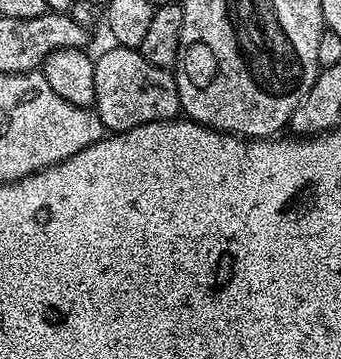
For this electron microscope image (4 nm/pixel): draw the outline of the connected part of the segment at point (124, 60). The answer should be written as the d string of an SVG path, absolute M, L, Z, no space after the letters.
M110 45L110 50L105 50L101 55L96 55L94 61L94 103L98 116L101 118L101 123L105 125L106 131L109 132L124 132L131 128L139 128L143 124L151 124L152 122L168 122L176 119L182 113L181 101L179 100L179 88L177 87L177 79L175 76L167 76L167 68L156 66L147 61L140 52L140 49L132 50L126 46Z

